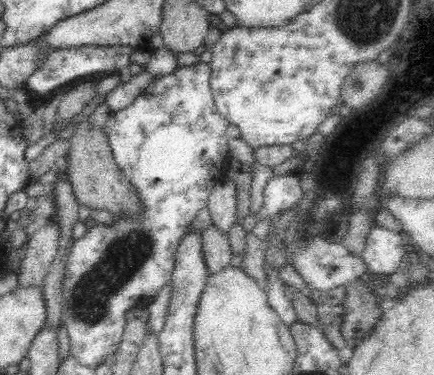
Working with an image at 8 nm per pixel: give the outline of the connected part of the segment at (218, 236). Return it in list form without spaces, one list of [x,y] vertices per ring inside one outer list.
[[[214,224],[202,232],[202,252],[209,274],[216,271],[220,273],[228,267],[232,257],[228,236],[229,234],[220,232]]]

